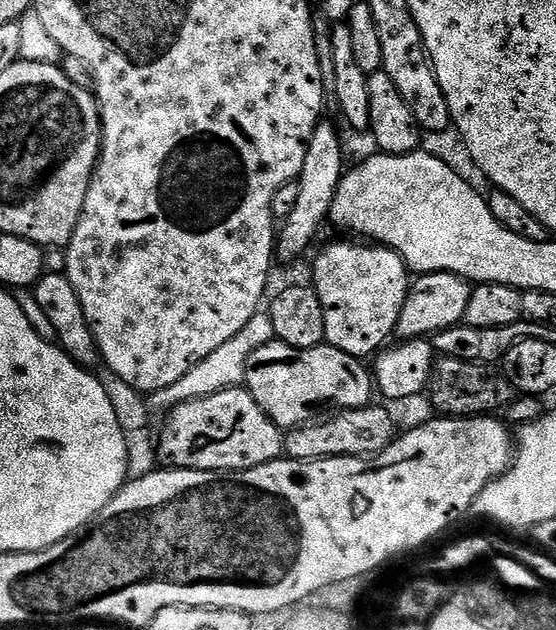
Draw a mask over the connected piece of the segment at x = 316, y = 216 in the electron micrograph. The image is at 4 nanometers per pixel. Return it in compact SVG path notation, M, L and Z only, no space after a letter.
M320 120L318 127L307 144L305 151L305 163L301 167L299 176L299 190L297 191L297 203L293 211L282 222L275 242L275 257L283 261L295 261L315 241L319 228L328 224L333 199L337 195L337 187L341 183L345 172L343 165L343 143L339 139L339 133L327 122Z

